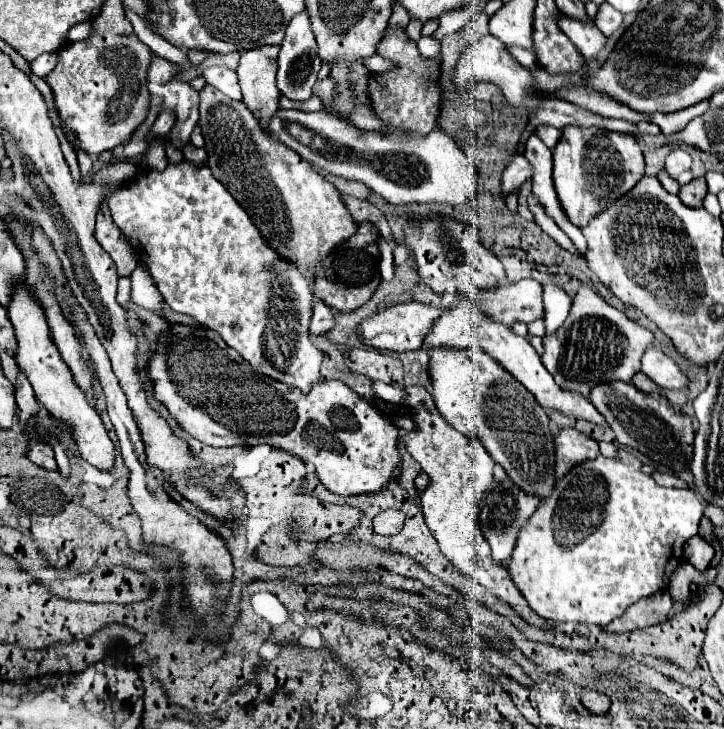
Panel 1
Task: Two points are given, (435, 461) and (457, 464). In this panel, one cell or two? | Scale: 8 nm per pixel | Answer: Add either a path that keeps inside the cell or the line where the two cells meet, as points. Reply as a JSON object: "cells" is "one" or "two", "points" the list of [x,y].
{"cells":"one","points":[[447,454]]}

